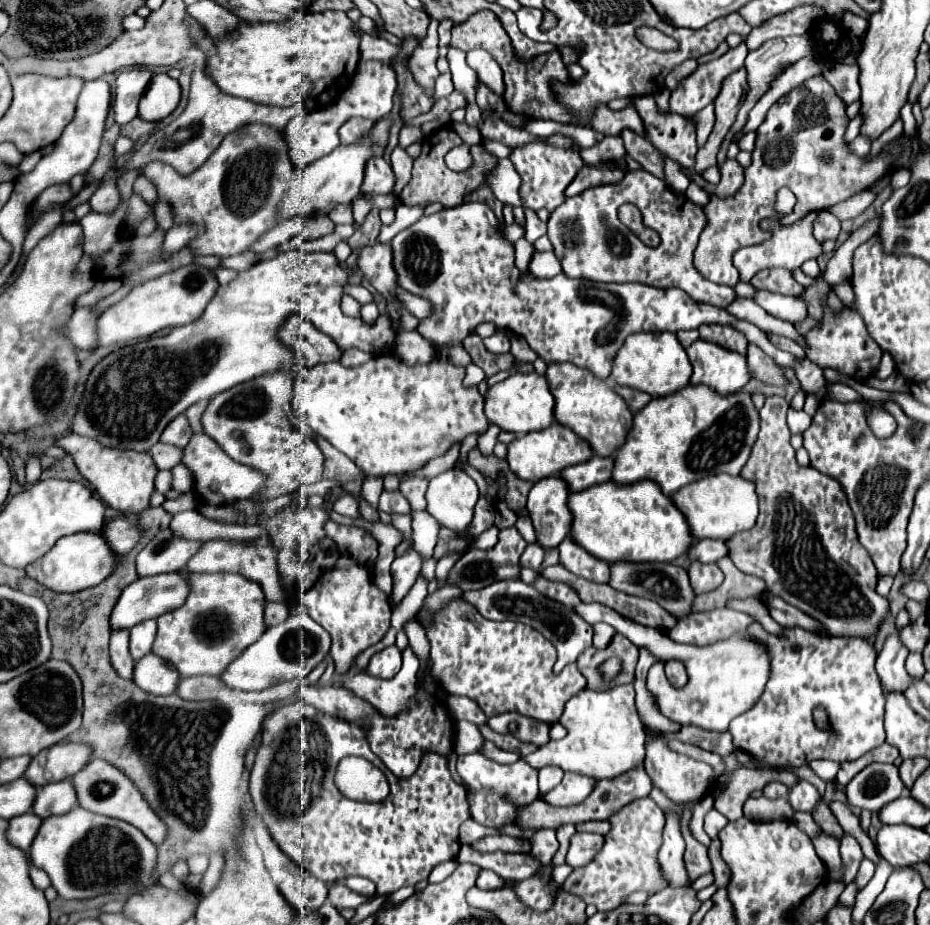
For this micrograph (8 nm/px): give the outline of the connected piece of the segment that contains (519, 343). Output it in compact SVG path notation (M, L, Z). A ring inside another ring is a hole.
M512 334L510 352L515 356L517 362L531 362L537 359L537 354L529 347L527 342L519 335Z

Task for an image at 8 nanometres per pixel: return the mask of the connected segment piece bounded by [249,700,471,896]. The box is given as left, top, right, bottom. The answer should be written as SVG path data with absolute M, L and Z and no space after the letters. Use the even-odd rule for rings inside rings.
M295 702L295 704L289 704L289 706L281 706L277 708L273 714L269 714L263 722L263 738L261 738L261 746L257 750L257 758L255 758L255 766L251 770L251 780L249 780L249 794L253 798L253 804L255 804L255 814L257 818L267 826L267 830L271 832L271 838L277 842L277 846L299 866L303 868L305 872L311 872L313 876L317 876L319 880L323 882L333 882L333 880L343 880L343 878L349 878L349 876L363 876L363 878L369 878L377 884L377 894L383 896L387 892L395 892L403 886L415 886L417 882L421 880L427 880L429 872L441 864L441 862L447 862L447 860L455 860L457 854L459 854L459 848L461 848L461 842L459 842L459 826L461 822L465 822L471 814L469 814L469 808L467 808L467 792L451 778L449 774L449 768L447 768L447 758L445 756L435 756L435 752L431 752L431 756L423 756L423 764L419 764L417 772L409 778L397 778L393 776L393 772L387 772L387 768L383 768L383 762L371 752L369 744L367 744L367 734L365 734L365 728L361 724L351 724L347 720L339 720L335 716L327 716L327 714L319 714L315 712L315 708L311 708L309 704L305 702ZM369 754L369 762L373 762L375 766L379 766L389 784L391 784L391 794L383 800L383 802L375 802L375 804L369 804L369 802L355 802L355 800L349 800L345 798L337 786L335 786L335 768L337 768L337 762L343 758L343 756L365 756Z

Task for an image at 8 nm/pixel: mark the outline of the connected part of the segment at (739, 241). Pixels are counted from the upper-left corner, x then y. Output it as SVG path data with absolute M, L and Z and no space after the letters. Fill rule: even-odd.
M823 76L809 78L803 86L781 96L769 108L767 118L755 132L753 162L745 170L745 184L727 200L711 194L711 202L705 206L709 224L699 238L693 260L703 278L715 284L735 286L739 282L739 272L733 266L733 254L739 248L755 246L771 238L771 232L759 226L761 220L773 218L781 226L791 226L809 212L823 210L851 198L891 172L891 158L885 152L881 152L873 162L865 162L863 158L847 152L847 144L843 140L847 124L849 118L845 114L845 104L835 96ZM783 186L797 198L793 212L787 216L779 216L775 212L777 190Z

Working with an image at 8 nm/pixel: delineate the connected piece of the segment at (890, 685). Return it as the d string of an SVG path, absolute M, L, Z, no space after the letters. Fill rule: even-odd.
M893 632L885 638L883 650L877 654L877 662L875 662L883 688L887 688L887 690L895 688L899 692L905 692L909 678L911 678L905 670L907 654L909 654L909 650L903 646L899 632Z

